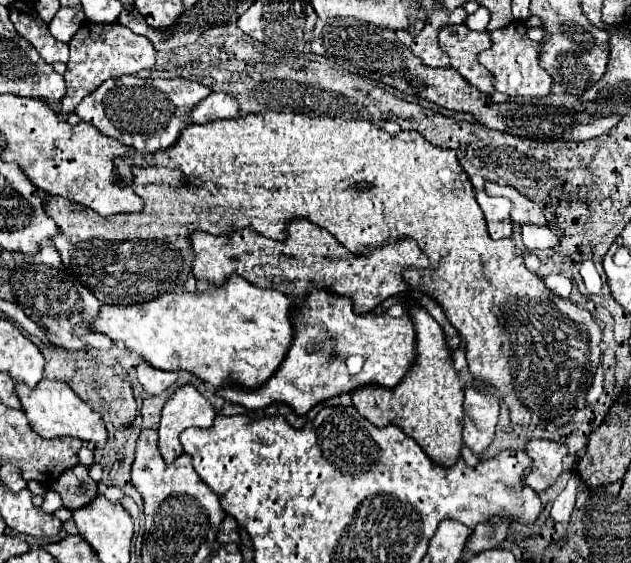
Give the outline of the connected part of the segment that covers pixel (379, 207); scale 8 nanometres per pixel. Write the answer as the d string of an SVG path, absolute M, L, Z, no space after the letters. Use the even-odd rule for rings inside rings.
M251 113L251 115L243 115L239 119L223 119L223 121L213 121L211 125L189 125L187 131L183 133L183 139L179 139L179 145L175 145L175 149L167 149L167 153L149 153L143 155L139 151L127 155L127 157L117 157L115 159L115 169L121 175L121 179L131 179L131 165L137 167L169 167L169 169L181 169L185 173L185 185L183 187L169 187L169 185L133 185L135 193L139 193L145 201L145 207L141 213L119 213L119 215L111 215L111 217L101 217L99 213L95 213L93 209L87 209L83 205L65 201L65 199L51 199L45 203L45 211L47 215L59 225L61 233L59 237L53 237L53 243L57 247L57 251L61 253L63 265L79 279L79 283L91 291L95 297L99 297L101 303L107 305L139 305L139 303L147 303L157 299L163 293L173 293L173 291L181 291L185 281L187 281L187 273L193 271L193 261L195 261L195 251L191 247L191 233L193 231L207 231L211 235L225 235L229 233L229 229L233 231L241 231L245 227L253 227L257 233L261 233L263 237L275 239L275 241L283 241L287 237L287 225L295 219L309 219L311 223L325 227L345 249L349 249L351 253L367 253L371 247L375 245L387 245L387 243L397 243L401 239L413 237L421 251L429 257L429 267L427 269L405 269L403 277L405 283L411 289L419 289L425 291L427 295L433 295L433 299L437 299L437 303L443 307L447 319L451 321L451 325L457 329L465 355L467 355L467 365L471 375L477 381L485 381L501 399L501 403L509 409L509 417L513 425L523 425L523 427L531 427L531 425L539 425L539 427L563 427L567 425L573 415L583 409L587 405L587 393L593 385L593 377L597 367L601 365L601 339L603 333L597 325L597 321L591 317L577 317L573 309L577 309L575 303L561 299L559 295L555 295L551 289L545 287L543 279L539 279L535 273L531 273L525 263L523 257L517 255L515 251L515 243L511 237L507 239L491 239L487 233L487 225L485 225L485 217L475 201L475 189L469 183L467 173L461 169L461 165L457 163L457 157L451 149L439 149L435 145L431 145L427 139L423 139L419 133L411 133L411 131L401 131L399 135L391 137L385 131L373 127L369 121L343 121L343 119L331 119L331 117L307 117L307 115L297 115L297 113Z

